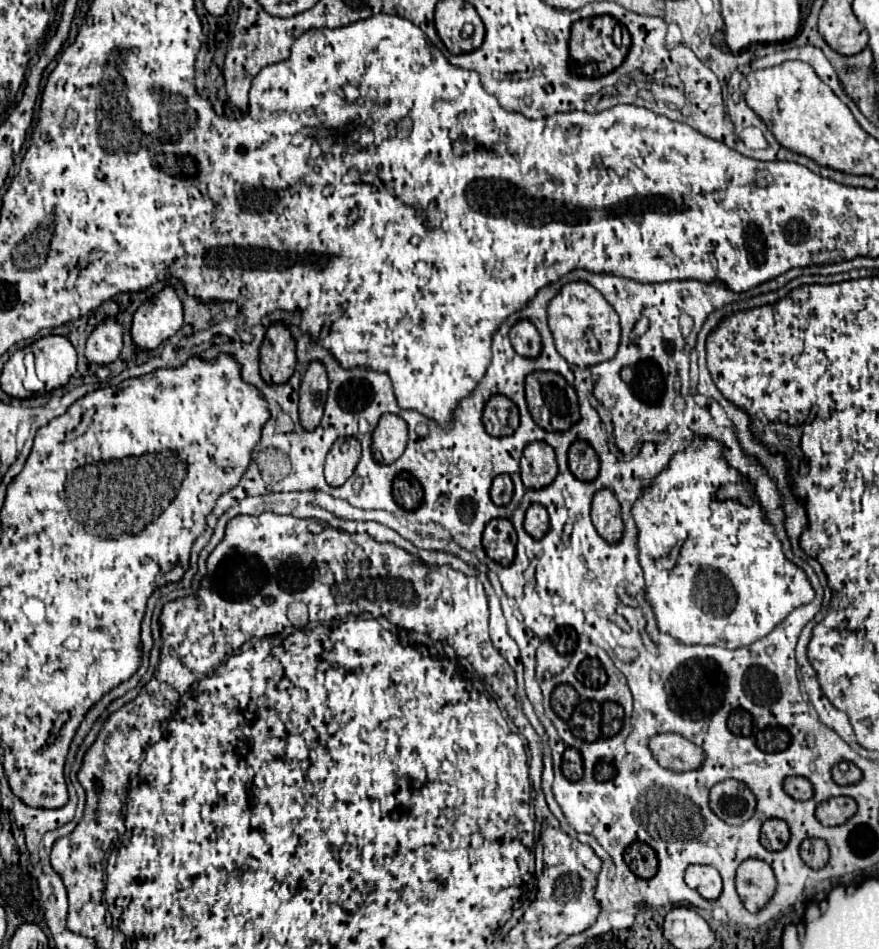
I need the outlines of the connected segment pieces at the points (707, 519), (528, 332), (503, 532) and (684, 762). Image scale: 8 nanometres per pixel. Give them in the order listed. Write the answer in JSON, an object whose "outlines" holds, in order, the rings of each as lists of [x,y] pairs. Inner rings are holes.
{"outlines":[[[[696,439],[688,451],[672,457],[670,467],[654,479],[654,485],[644,491],[632,509],[638,525],[638,551],[648,585],[648,603],[656,613],[658,629],[682,645],[718,645],[726,649],[750,645],[768,635],[796,607],[814,599],[814,589],[806,573],[784,557],[774,527],[764,521],[756,499],[750,507],[738,501],[714,499],[722,481],[736,479],[740,475],[724,461],[722,445],[714,439]],[[674,545],[680,545],[678,561],[666,569],[658,567],[658,561],[666,559]]],[[[518,321],[510,331],[510,339],[512,339],[512,347],[518,355],[528,357],[528,359],[540,357],[542,339],[540,339],[540,333],[536,331],[536,327],[532,327],[532,323]]],[[[492,519],[482,535],[486,555],[496,563],[508,567],[516,555],[516,531],[508,519]]],[[[658,733],[650,739],[654,759],[672,771],[690,771],[700,767],[704,753],[692,741],[678,733]]]]}

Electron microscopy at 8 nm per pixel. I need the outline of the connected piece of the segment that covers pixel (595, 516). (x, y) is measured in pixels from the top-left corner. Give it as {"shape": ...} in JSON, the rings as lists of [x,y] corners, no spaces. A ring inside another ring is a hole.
{"shape":[[[602,489],[596,493],[592,501],[592,523],[604,541],[618,543],[622,539],[622,509],[610,489]]]}

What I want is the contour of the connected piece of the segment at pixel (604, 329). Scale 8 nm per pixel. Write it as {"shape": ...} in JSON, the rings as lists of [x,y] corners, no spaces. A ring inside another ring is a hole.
{"shape":[[[568,283],[548,305],[548,323],[554,335],[558,353],[576,367],[592,367],[616,357],[622,329],[616,311],[610,303],[588,283]]]}

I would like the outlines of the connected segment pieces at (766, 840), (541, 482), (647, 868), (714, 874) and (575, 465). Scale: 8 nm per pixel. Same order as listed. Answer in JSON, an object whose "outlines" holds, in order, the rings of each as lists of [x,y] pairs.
{"outlines":[[[[768,819],[762,823],[762,833],[760,833],[760,843],[770,849],[770,851],[780,851],[786,847],[790,839],[788,825],[780,819]]],[[[530,443],[524,449],[520,461],[520,473],[522,473],[522,483],[528,489],[548,487],[558,475],[558,465],[552,447],[548,447],[546,443]]],[[[642,841],[632,843],[626,851],[624,851],[624,861],[628,863],[630,871],[642,879],[650,879],[656,875],[658,871],[658,857],[654,853],[654,849]]],[[[690,865],[686,869],[686,885],[696,889],[704,899],[718,899],[722,893],[720,873],[710,865]]],[[[576,441],[570,447],[568,453],[568,463],[570,463],[570,471],[578,481],[594,481],[598,477],[600,471],[600,463],[598,463],[598,455],[596,451],[592,451],[592,447],[584,441]]]]}

